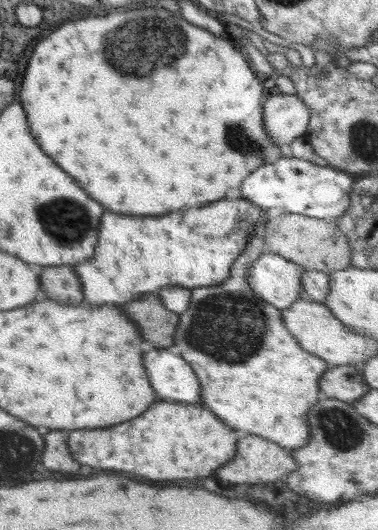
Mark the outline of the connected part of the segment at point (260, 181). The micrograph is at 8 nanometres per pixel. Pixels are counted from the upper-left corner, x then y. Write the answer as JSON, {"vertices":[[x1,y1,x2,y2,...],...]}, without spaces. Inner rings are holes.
{"vertices":[[291,154,266,163,252,171,244,185,240,187,240,198,252,200,260,208,284,214,302,214,308,217,328,220,340,217,350,207,350,189,356,176,332,166,316,165,306,159,296,158]]}

